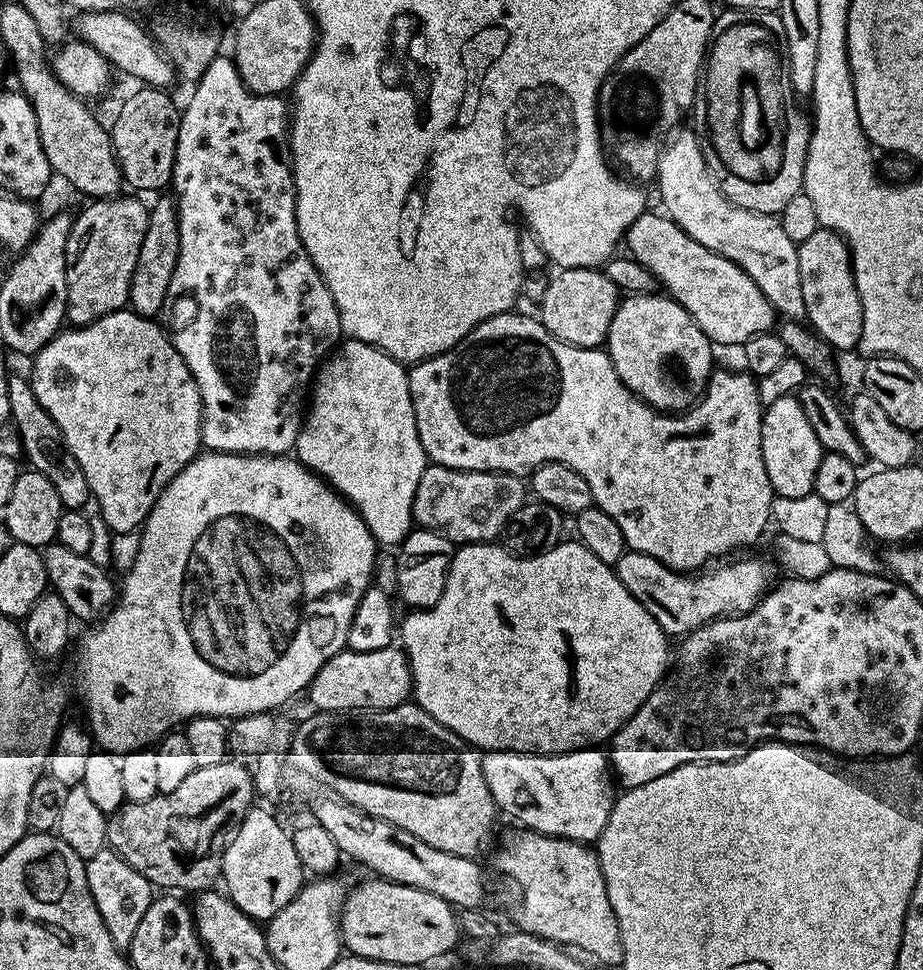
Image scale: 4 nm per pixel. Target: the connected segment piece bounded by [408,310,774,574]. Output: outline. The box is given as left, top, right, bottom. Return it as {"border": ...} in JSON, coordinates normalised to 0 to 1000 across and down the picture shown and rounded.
{"border":[[[562,321],[544,322],[535,328],[531,328],[527,332],[522,332],[509,344],[505,344],[505,348],[501,348],[501,353],[496,353],[488,361],[483,361],[479,365],[475,365],[469,371],[457,371],[453,375],[445,376],[442,384],[442,397],[444,398],[444,406],[446,407],[446,418],[449,419],[449,427],[451,428],[451,438],[453,439],[453,452],[459,461],[459,469],[467,477],[478,478],[484,482],[492,485],[501,485],[502,487],[548,487],[553,491],[567,492],[574,489],[583,480],[588,478],[612,478],[618,480],[618,485],[626,485],[626,489],[631,489],[631,493],[635,493],[635,501],[639,501],[639,509],[641,510],[641,519],[647,524],[657,526],[657,530],[661,530],[661,534],[665,534],[665,538],[670,538],[670,543],[674,545],[674,555],[677,562],[686,569],[694,569],[696,571],[704,571],[704,575],[711,575],[713,579],[717,579],[723,586],[728,586],[731,590],[742,592],[753,591],[755,588],[762,587],[764,584],[770,582],[772,579],[779,578],[781,575],[788,574],[790,571],[797,571],[801,565],[810,565],[823,552],[828,548],[828,543],[833,543],[836,534],[836,513],[837,506],[834,501],[834,492],[830,490],[830,476],[826,476],[826,431],[828,430],[828,421],[821,410],[821,402],[819,401],[820,393],[816,391],[809,382],[802,384],[780,384],[772,382],[771,388],[767,391],[767,398],[763,402],[762,408],[750,418],[749,421],[736,427],[720,427],[705,421],[698,412],[692,412],[686,404],[673,394],[672,388],[667,384],[667,378],[663,375],[663,370],[659,367],[658,362],[650,359],[627,359],[621,355],[609,353],[605,348],[600,348],[590,340],[584,329],[572,326],[562,326]]]}

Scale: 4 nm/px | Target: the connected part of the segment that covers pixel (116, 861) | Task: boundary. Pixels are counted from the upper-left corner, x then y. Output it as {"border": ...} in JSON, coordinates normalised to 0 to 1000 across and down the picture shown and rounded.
{"border":[[[118,873],[102,880],[102,885],[93,888],[93,909],[98,913],[98,922],[102,926],[102,934],[106,934],[106,942],[111,942],[111,951],[115,959],[119,959],[119,967],[128,980],[138,982],[145,971],[145,962],[154,952],[158,938],[163,938],[167,927],[167,913],[145,893],[141,893],[128,879]]]}

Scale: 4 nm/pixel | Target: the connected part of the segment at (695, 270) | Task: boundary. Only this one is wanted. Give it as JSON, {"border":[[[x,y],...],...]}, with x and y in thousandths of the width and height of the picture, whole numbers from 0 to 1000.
{"border":[[[702,216],[684,231],[678,244],[679,259],[686,268],[704,278],[712,294],[727,308],[733,309],[745,321],[750,331],[767,345],[772,356],[805,357],[814,346],[836,342],[843,323],[830,303],[817,295],[817,287],[795,270],[752,249],[752,245],[748,245],[748,241],[740,239],[723,222],[714,222]]]}

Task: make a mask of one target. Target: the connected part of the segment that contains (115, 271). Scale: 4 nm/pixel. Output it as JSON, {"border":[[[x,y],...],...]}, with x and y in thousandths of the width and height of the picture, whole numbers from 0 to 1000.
{"border":[[[127,200],[116,204],[104,204],[78,228],[76,245],[72,249],[72,299],[74,300],[73,333],[78,336],[101,334],[120,322],[131,321],[139,313],[141,287],[145,287],[145,274],[150,274],[150,258],[154,258],[154,245],[158,245],[161,211],[155,210],[146,201]]]}

